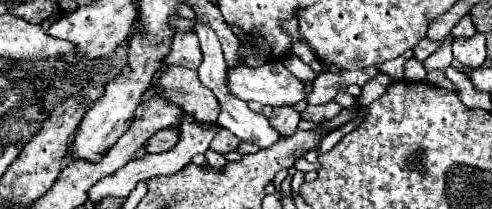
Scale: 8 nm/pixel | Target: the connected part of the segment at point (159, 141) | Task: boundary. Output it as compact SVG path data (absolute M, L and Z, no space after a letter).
M162 130L156 132L148 142L146 142L146 152L166 152L178 142L178 130Z

